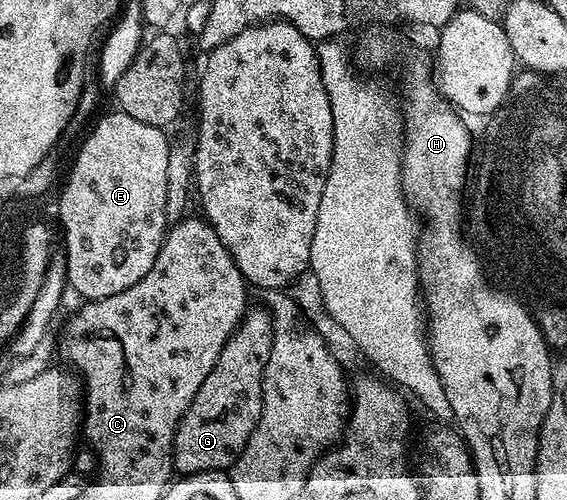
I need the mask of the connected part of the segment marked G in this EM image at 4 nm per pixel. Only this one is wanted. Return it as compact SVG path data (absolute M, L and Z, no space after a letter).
M250 308L245 318L227 339L211 375L203 379L203 387L191 399L191 407L177 424L173 440L173 467L178 474L225 471L234 465L237 456L247 447L247 439L259 423L259 390L265 364L271 355L273 318L268 308Z

